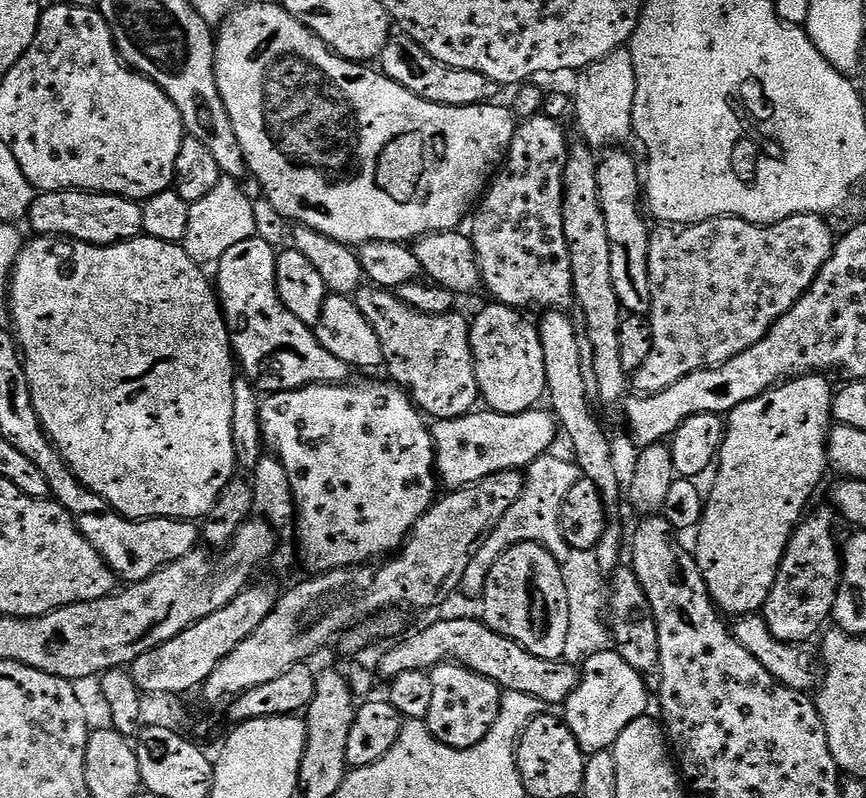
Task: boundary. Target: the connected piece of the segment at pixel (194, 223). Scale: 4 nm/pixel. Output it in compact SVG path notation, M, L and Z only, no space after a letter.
M221 178L218 186L206 194L206 198L190 205L190 222L182 246L195 264L215 265L226 254L226 250L257 235L256 208L252 205L251 198L240 189L240 183L236 178Z

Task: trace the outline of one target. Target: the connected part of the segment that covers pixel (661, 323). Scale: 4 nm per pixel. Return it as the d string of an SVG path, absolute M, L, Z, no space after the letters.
M811 212L810 214L791 216L782 222L774 222L773 224L751 224L737 216L719 216L697 224L660 224L653 227L648 237L650 242L648 269L650 270L650 282L652 283L650 319L652 321L652 333L654 334L654 350L650 350L650 358L646 358L646 362L642 362L640 369L634 373L635 391L640 394L661 392L666 390L666 386L674 386L674 382L678 382L698 370L717 368L719 364L724 364L730 358L750 350L750 346L757 344L803 298L806 290L814 282L814 278L822 270L822 266L830 258L834 247L834 235L832 236L831 226L824 220L827 219L823 215Z

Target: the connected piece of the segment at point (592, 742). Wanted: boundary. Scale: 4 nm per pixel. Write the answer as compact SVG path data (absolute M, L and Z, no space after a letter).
M614 650L594 654L594 658L584 661L579 673L580 681L574 694L570 694L570 698L562 705L562 711L564 711L562 719L585 754L607 752L616 743L626 726L649 711L648 688L644 685L647 684L645 677L640 676L638 670L634 670L634 666L627 664Z

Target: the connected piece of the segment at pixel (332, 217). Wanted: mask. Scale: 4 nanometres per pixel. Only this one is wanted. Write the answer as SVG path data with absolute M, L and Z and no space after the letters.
M245 3L239 11L229 16L223 27L219 29L216 40L216 81L222 94L222 102L230 114L234 134L238 134L247 171L256 175L256 180L260 183L269 206L282 219L296 220L292 222L305 228L318 230L349 246L359 246L369 242L381 244L415 242L421 236L428 236L432 232L450 232L459 229L464 215L466 220L469 213L473 211L474 205L483 197L498 166L503 165L507 157L508 147L512 145L512 139L518 127L513 109L503 108L500 102L461 108L426 102L421 96L415 96L410 90L398 86L398 82L394 82L375 67L365 66L354 60L344 60L337 56L302 21L291 16L284 9L283 3L247 4Z

